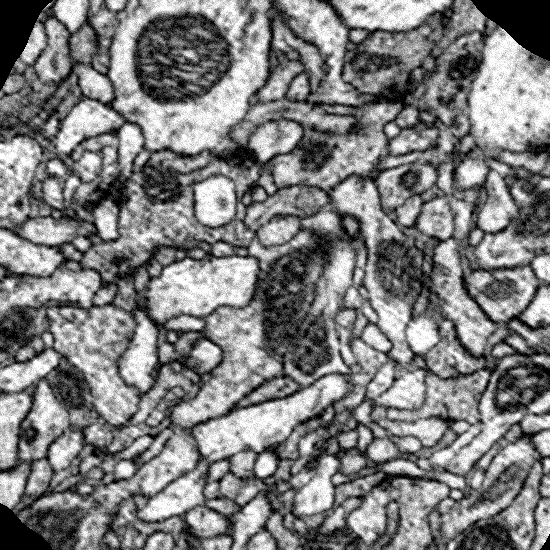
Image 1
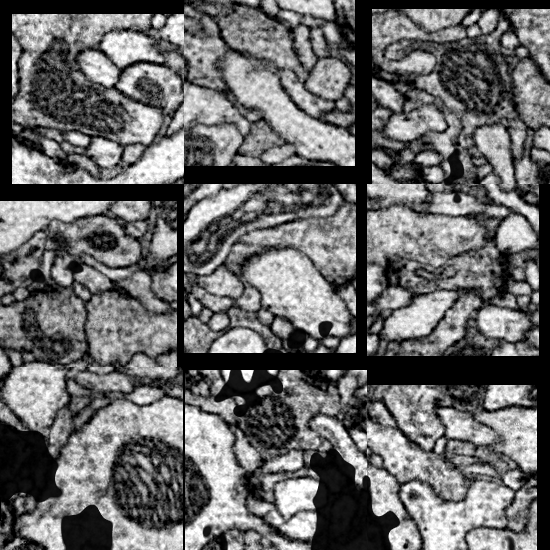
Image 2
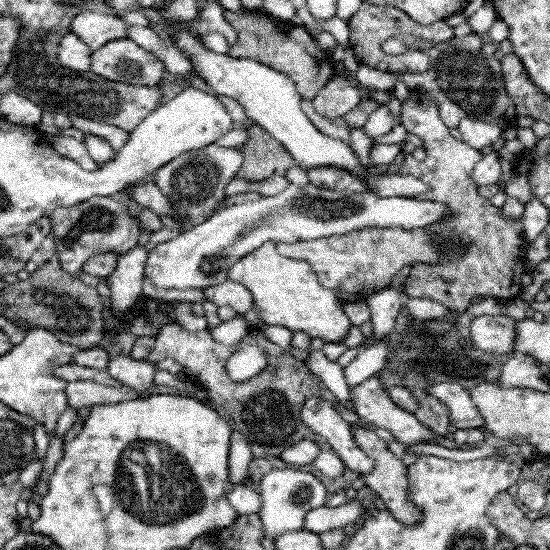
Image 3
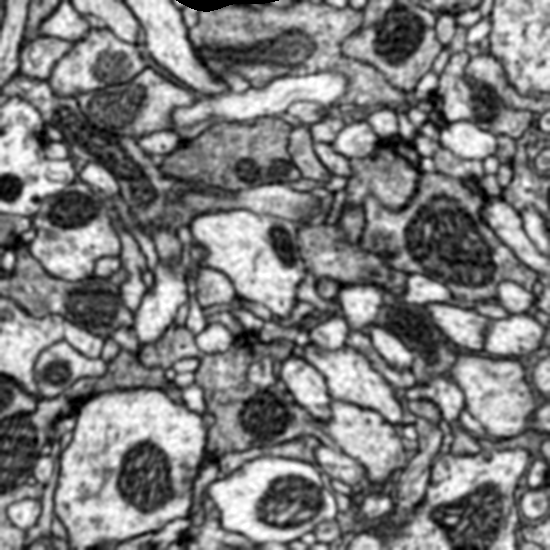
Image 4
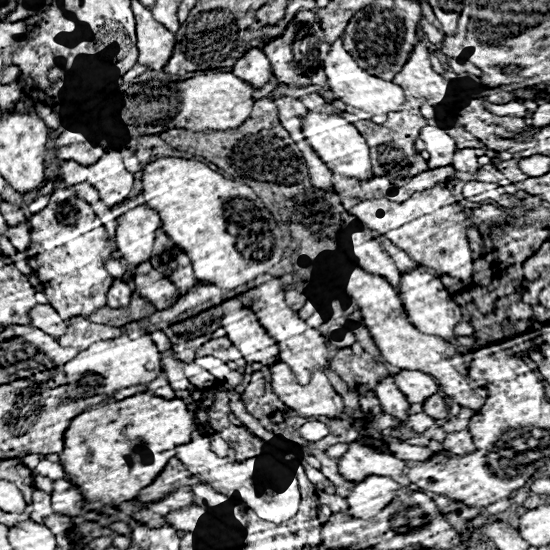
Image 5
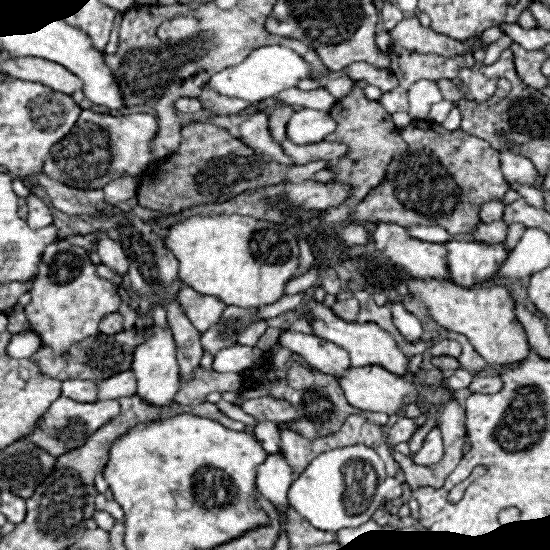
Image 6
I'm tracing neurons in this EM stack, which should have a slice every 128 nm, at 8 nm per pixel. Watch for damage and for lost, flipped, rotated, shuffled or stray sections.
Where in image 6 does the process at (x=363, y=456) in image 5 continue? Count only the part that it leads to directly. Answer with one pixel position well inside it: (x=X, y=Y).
(x=403, y=430)

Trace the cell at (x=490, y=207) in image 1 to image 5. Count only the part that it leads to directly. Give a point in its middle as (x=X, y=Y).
(x=137, y=230)

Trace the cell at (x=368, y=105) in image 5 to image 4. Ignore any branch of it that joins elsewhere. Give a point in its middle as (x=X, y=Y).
(x=325, y=89)

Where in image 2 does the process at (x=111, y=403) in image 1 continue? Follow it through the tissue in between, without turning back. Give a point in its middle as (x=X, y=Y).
(x=413, y=399)

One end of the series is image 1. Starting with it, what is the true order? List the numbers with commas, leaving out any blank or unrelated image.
1, 2, 3, 4, 6, 5

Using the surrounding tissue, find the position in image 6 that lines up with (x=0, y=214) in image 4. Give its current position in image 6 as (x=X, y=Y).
(x=1, y=292)

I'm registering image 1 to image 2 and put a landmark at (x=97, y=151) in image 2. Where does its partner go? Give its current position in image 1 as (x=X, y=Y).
(x=498, y=207)

